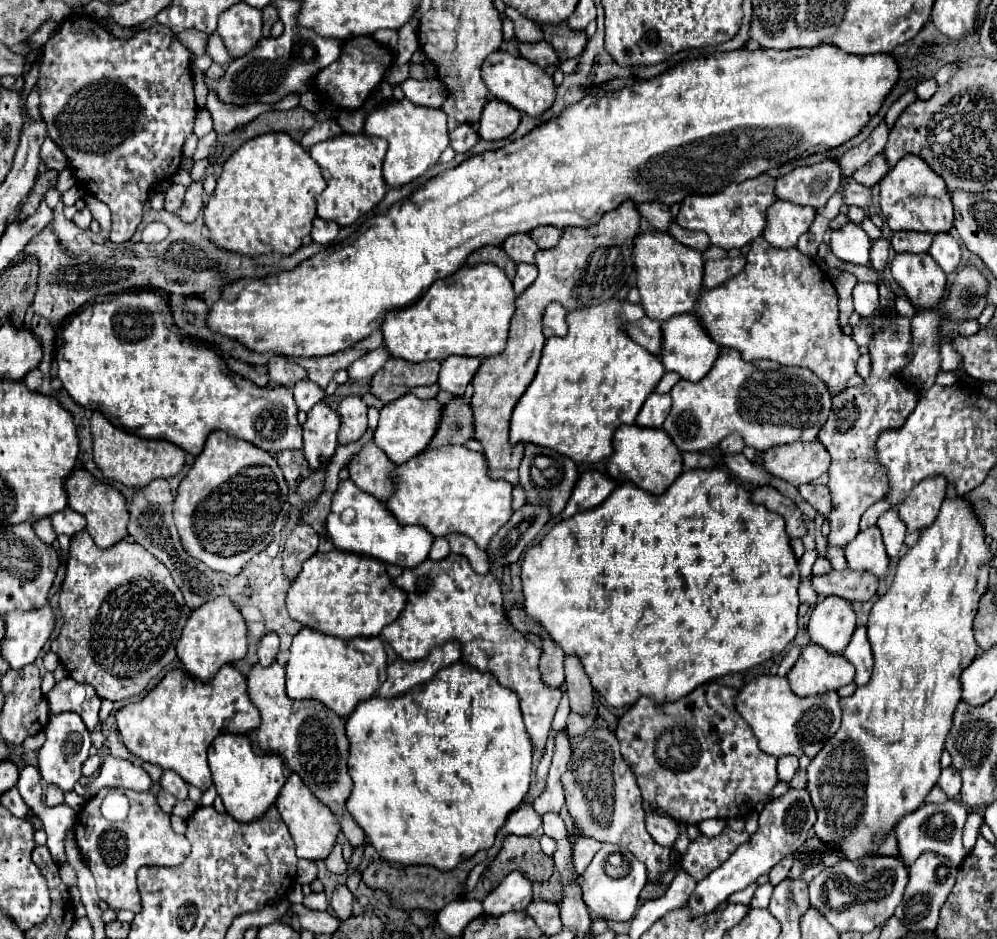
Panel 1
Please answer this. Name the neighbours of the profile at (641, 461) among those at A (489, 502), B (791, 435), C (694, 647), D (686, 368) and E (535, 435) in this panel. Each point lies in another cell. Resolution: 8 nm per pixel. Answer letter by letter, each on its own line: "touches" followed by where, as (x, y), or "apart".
A: apart
B: touches (671, 440)
C: touches (647, 490)
D: apart
E: touches (612, 438)

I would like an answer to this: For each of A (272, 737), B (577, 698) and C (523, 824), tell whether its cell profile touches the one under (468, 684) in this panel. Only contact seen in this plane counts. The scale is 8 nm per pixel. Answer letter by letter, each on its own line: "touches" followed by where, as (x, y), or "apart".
A: touches (352, 785)
B: apart
C: touches (511, 814)

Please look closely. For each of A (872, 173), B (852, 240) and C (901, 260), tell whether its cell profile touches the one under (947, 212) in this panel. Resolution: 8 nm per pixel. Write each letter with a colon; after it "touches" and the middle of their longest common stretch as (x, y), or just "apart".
A: touches (883, 176)
B: apart
C: apart

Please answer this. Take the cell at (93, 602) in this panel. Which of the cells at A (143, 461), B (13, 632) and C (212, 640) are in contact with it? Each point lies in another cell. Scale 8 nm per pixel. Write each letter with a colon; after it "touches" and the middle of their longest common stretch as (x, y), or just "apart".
A: apart
B: touches (64, 575)
C: touches (181, 634)

